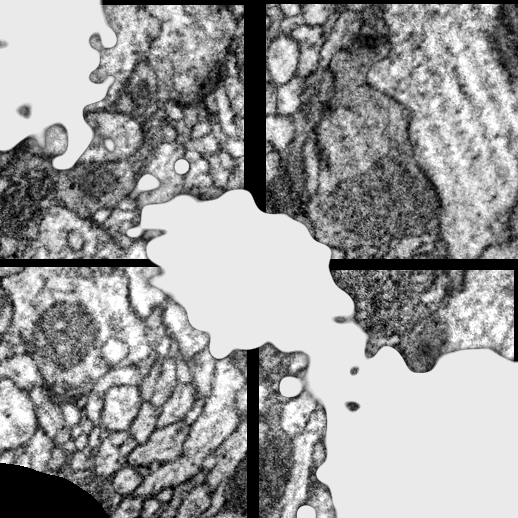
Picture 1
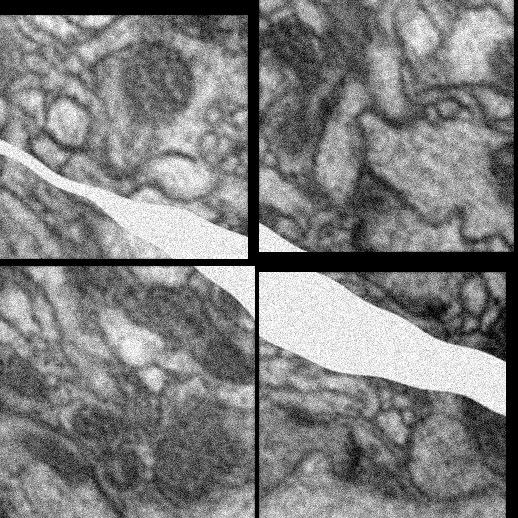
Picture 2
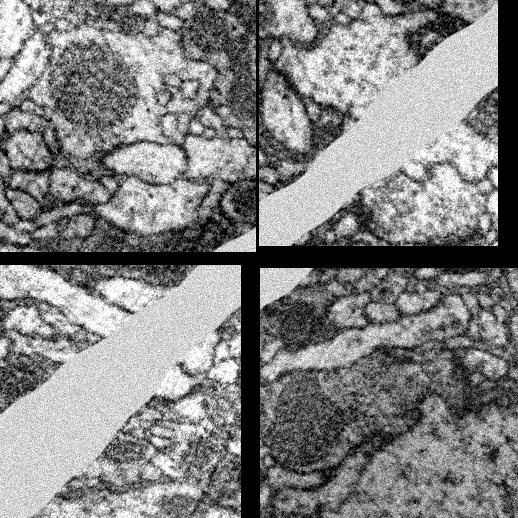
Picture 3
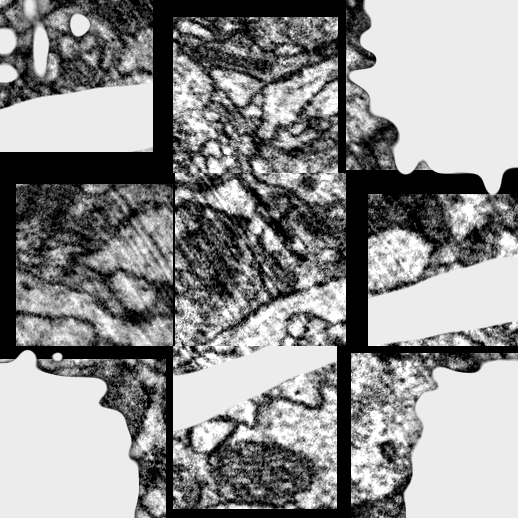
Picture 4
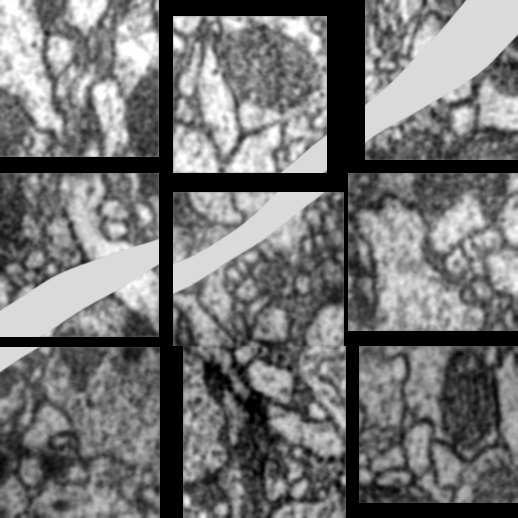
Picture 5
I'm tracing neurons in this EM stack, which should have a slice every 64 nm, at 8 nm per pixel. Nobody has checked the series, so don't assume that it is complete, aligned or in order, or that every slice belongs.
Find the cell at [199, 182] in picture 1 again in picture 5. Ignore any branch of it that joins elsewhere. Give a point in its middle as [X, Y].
[272, 326]

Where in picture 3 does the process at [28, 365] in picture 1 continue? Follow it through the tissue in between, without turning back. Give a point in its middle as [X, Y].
[28, 65]

